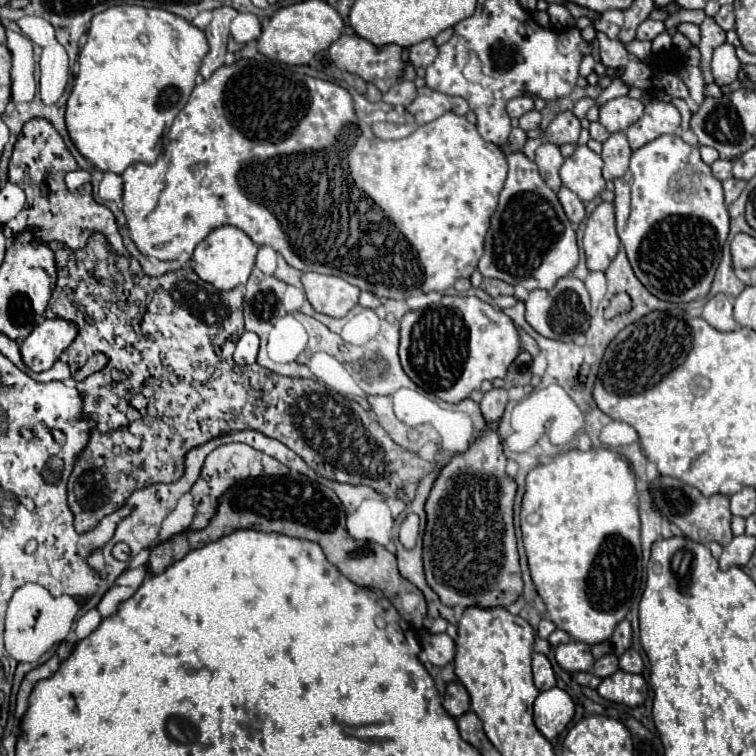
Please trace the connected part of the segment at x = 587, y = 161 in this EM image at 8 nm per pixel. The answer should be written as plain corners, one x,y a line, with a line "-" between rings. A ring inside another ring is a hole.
586,145
576,147
574,155
564,161
560,179
562,185
574,191
582,201
592,201
606,189
606,181
602,177
602,157

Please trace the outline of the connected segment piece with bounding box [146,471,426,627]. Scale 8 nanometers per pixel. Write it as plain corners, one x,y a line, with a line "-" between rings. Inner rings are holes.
290,471
288,475
280,475
280,477
244,479
236,485
232,485
218,499
218,509
206,529
182,531
182,533
174,535
172,539
156,545
150,551
146,567
148,567
148,571
152,571
152,575
162,573
168,565
182,559
188,551
204,547
206,543
212,543
224,535
230,535
236,529
258,529
258,531
266,531
266,533
284,533
290,537
308,539
308,541
318,543
322,547
322,551
326,553
326,559
344,577
348,577
352,583
356,583
360,587
372,587
372,589
382,591
384,597
392,601
392,605
402,613
402,617
408,623
412,623
414,627
422,627
422,621
426,617
424,595
418,591
416,585
412,585
398,573
396,557
386,547
382,547
378,543
350,539
346,525
344,525
344,517
340,513
344,513
344,507
342,507
342,501
334,495
334,491
330,491
328,487
322,487
320,483
312,481
310,477
306,477
298,471
-
404,597
410,597
416,603
416,607
410,611
402,609

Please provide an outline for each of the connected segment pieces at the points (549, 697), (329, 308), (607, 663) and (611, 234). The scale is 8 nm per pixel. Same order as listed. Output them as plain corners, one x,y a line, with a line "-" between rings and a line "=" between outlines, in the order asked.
558,687
542,691
534,701
534,723
546,739
558,737
572,721
572,717
574,717
574,701
566,691
=
304,273
302,285
310,305
324,315
344,317
356,303
360,289
334,275
=
604,655
602,659
598,659
594,663
594,669
592,669
592,673
602,679
616,673
616,671
618,671
618,657
616,655
=
600,203
588,217
582,245
586,253
586,267
590,271
606,271
620,249
612,203

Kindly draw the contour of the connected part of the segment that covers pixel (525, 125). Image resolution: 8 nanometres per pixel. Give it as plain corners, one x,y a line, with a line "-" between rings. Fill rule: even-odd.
530,111
530,113
520,117
520,129
532,131
532,129
538,129
538,127
540,127
540,113
538,111

